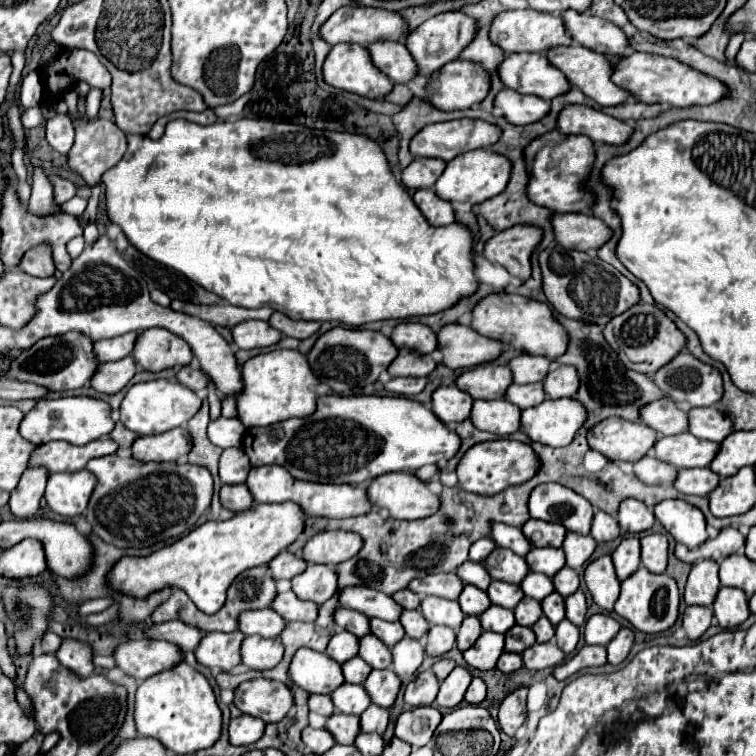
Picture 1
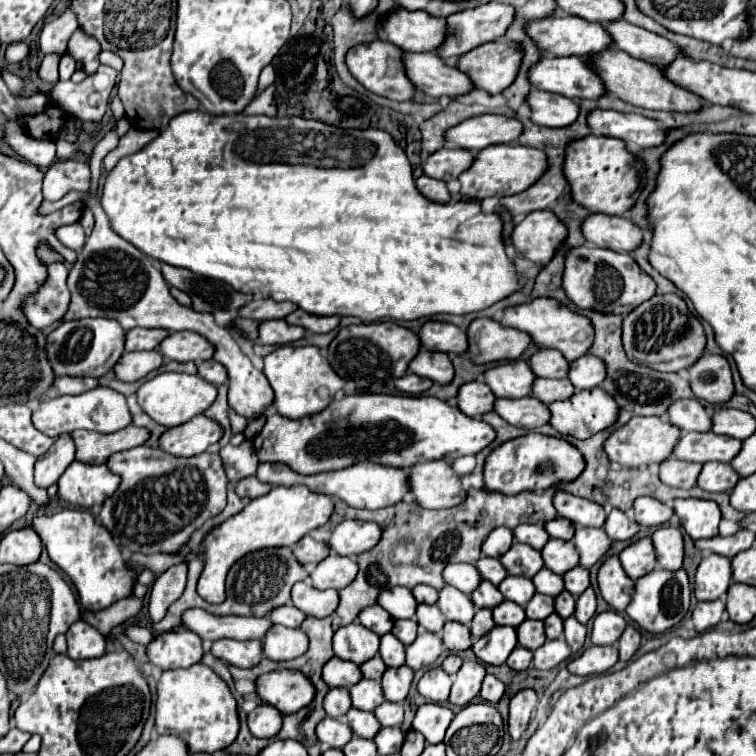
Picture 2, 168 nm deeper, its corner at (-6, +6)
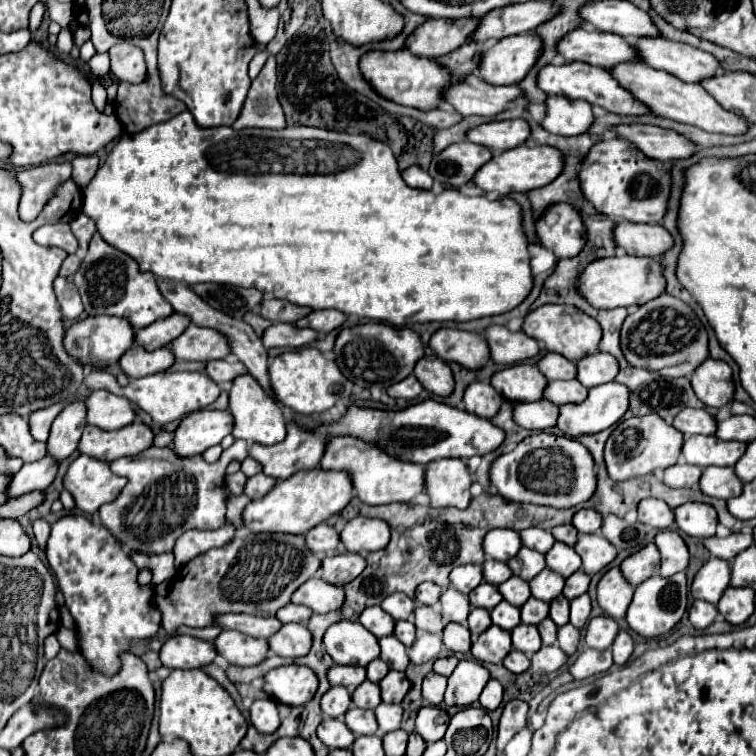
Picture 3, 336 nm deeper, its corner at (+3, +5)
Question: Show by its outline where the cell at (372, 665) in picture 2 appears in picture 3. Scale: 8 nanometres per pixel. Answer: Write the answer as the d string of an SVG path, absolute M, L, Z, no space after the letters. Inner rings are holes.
M376 659L376 661L368 663L366 671L368 671L368 679L370 679L370 681L382 681L384 675L390 671L390 667L388 667L382 659Z

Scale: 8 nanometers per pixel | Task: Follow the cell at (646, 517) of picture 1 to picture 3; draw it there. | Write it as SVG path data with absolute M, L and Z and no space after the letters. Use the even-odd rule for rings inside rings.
M644 499L638 505L638 521L664 531L674 525L674 511L660 499Z

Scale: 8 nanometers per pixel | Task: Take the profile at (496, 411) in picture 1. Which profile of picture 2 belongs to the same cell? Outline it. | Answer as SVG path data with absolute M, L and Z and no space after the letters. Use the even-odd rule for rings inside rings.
M497 398L493 404L493 410L511 426L533 430L549 422L549 410L547 404L535 400L535 398Z

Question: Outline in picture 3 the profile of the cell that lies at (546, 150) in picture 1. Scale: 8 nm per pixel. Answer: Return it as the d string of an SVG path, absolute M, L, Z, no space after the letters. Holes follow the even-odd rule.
M618 137L618 139L600 141L590 149L588 157L580 165L580 183L582 183L584 195L592 201L592 205L602 215L608 215L610 219L616 219L616 221L626 219L626 221L634 221L634 223L662 223L662 219L668 211L668 193L670 193L670 185L672 185L670 171L672 171L670 163L654 161L654 159L646 157L640 149L634 151L634 143Z

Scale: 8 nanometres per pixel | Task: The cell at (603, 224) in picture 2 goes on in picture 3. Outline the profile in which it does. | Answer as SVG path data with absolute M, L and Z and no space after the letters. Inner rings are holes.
M616 223L614 231L618 247L626 249L628 255L642 257L662 257L674 247L674 237L662 225L642 225L642 223Z

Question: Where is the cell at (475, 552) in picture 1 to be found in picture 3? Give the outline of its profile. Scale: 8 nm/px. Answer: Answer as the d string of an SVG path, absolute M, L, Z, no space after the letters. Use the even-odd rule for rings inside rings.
M492 529L484 539L484 553L496 561L516 557L520 547L522 547L520 533L512 529Z

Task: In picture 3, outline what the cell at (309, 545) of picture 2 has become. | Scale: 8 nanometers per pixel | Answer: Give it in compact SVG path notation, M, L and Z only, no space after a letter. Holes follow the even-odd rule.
M322 523L314 527L310 533L306 533L306 545L314 553L326 553L330 549L336 549L340 543L340 531L328 523Z

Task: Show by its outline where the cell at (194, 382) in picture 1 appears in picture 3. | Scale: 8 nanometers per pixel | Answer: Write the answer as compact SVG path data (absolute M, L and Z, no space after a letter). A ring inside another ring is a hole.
M210 361L206 367L206 373L218 383L218 385L226 385L232 383L236 377L248 373L246 367L238 361L238 363L228 363L228 361Z

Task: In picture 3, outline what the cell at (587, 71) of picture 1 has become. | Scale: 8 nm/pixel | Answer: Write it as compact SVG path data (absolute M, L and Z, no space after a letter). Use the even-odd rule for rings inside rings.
M620 63L614 71L610 71L622 87L626 87L636 99L652 107L652 111L660 117L668 117L678 123L700 127L708 133L724 133L724 135L744 135L750 127L750 121L740 117L734 111L726 111L702 85L698 83L684 83L678 77L654 69L646 63Z

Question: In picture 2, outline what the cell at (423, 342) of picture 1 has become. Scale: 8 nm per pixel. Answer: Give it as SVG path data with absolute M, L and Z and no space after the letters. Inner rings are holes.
M429 320L421 326L419 340L425 350L455 352L455 354L467 352L467 334L453 324Z

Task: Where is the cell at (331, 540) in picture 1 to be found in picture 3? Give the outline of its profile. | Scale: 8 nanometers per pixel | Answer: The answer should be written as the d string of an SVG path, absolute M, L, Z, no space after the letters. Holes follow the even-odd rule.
M354 517L340 533L344 547L352 553L372 553L384 549L390 541L390 527L382 519Z

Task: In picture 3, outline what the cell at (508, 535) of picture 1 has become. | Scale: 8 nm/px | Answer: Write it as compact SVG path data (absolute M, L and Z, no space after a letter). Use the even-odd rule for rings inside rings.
M536 527L520 531L520 537L522 537L524 547L530 547L530 549L540 551L540 553L548 553L552 549L552 545L556 543L556 539L554 539L554 535L550 531L536 529Z

